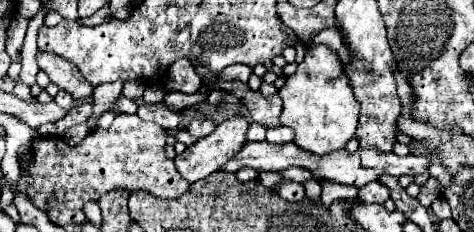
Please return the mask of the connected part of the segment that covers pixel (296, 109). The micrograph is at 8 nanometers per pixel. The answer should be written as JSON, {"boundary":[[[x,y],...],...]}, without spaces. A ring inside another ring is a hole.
{"boundary":[[[317,45],[307,51],[303,63],[299,63],[297,71],[287,77],[285,85],[279,89],[279,95],[283,99],[281,125],[293,127],[293,143],[297,147],[317,155],[325,155],[345,149],[347,141],[353,139],[359,121],[359,105],[353,97],[351,85],[347,83],[337,53],[329,47]]]}

